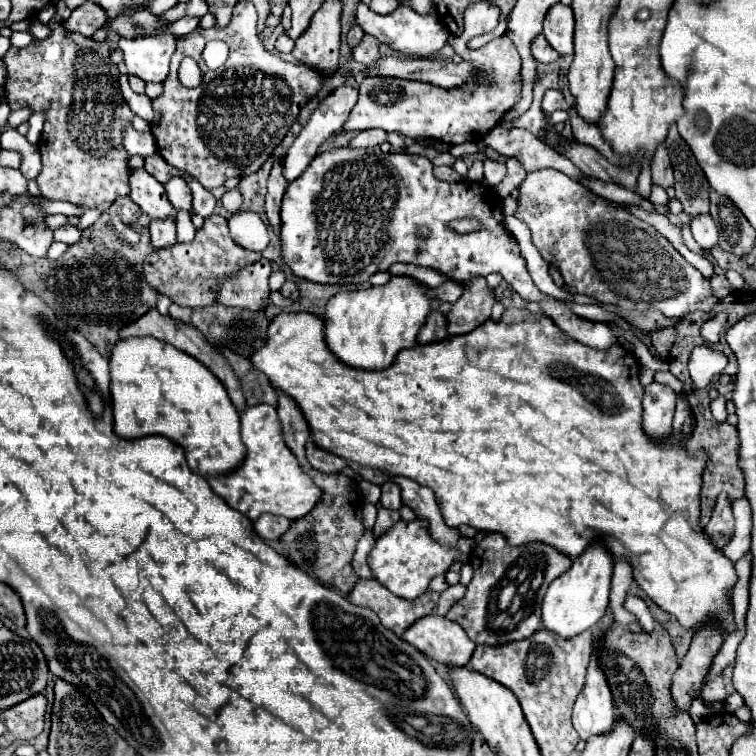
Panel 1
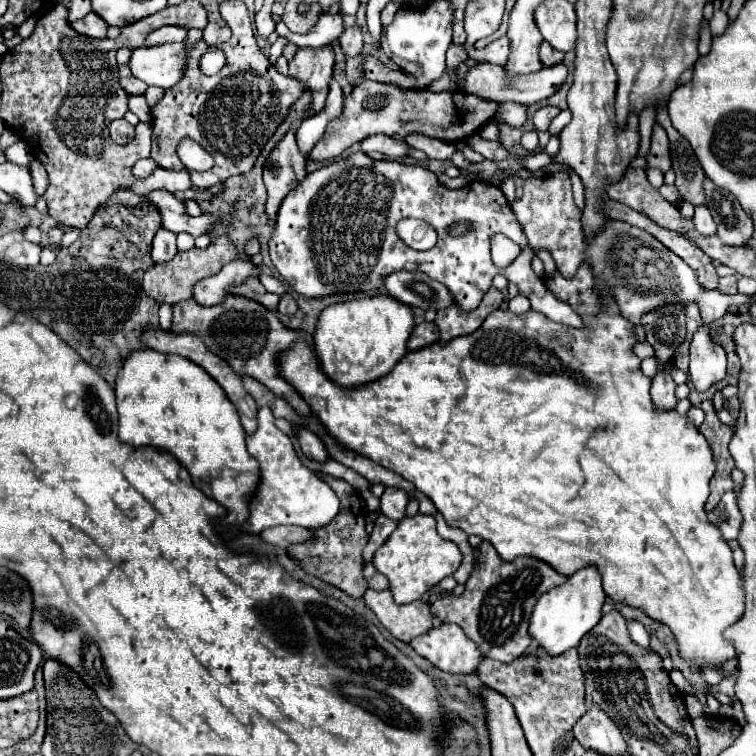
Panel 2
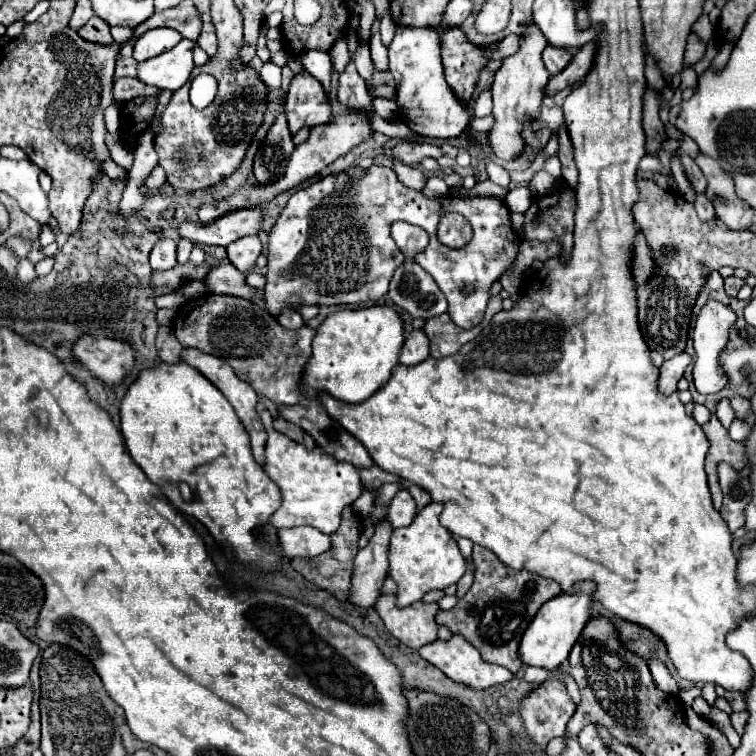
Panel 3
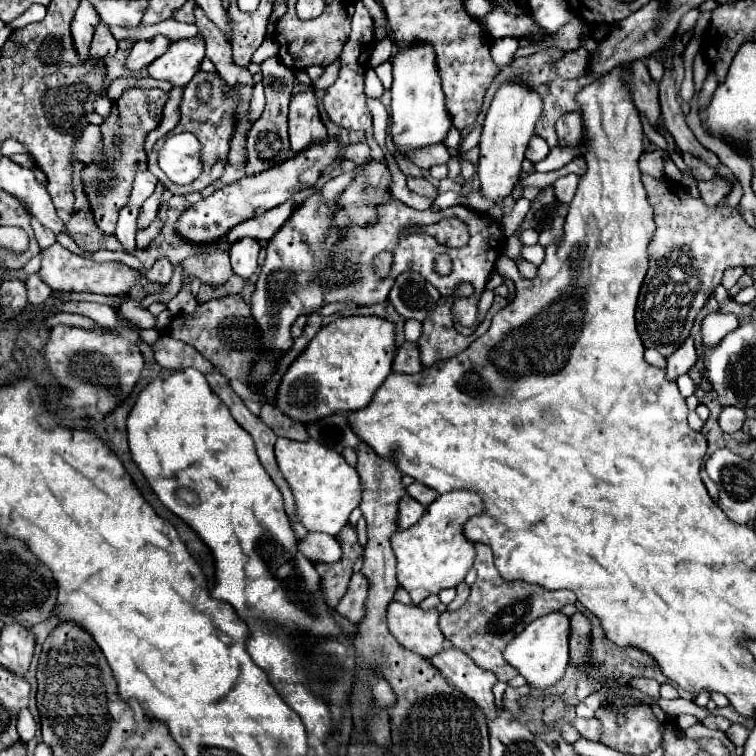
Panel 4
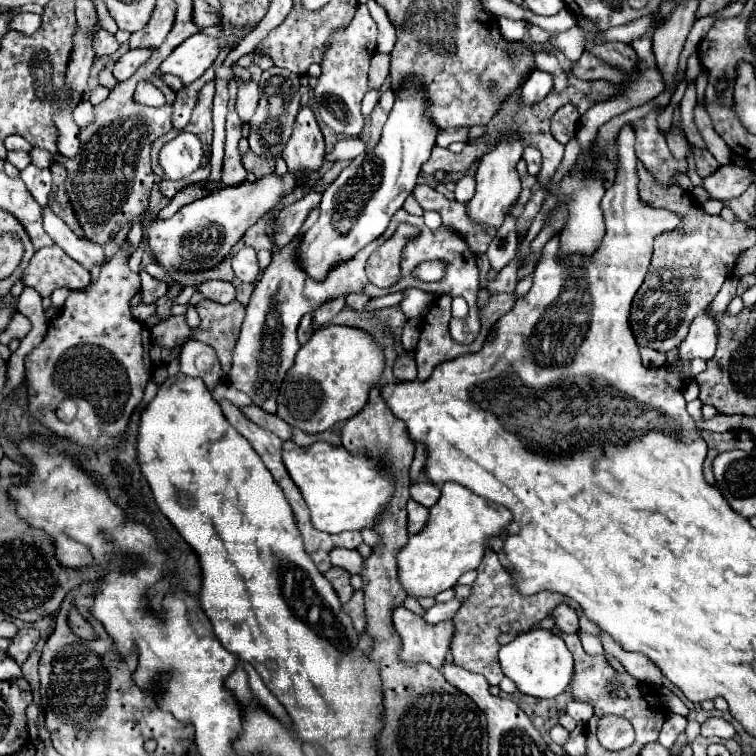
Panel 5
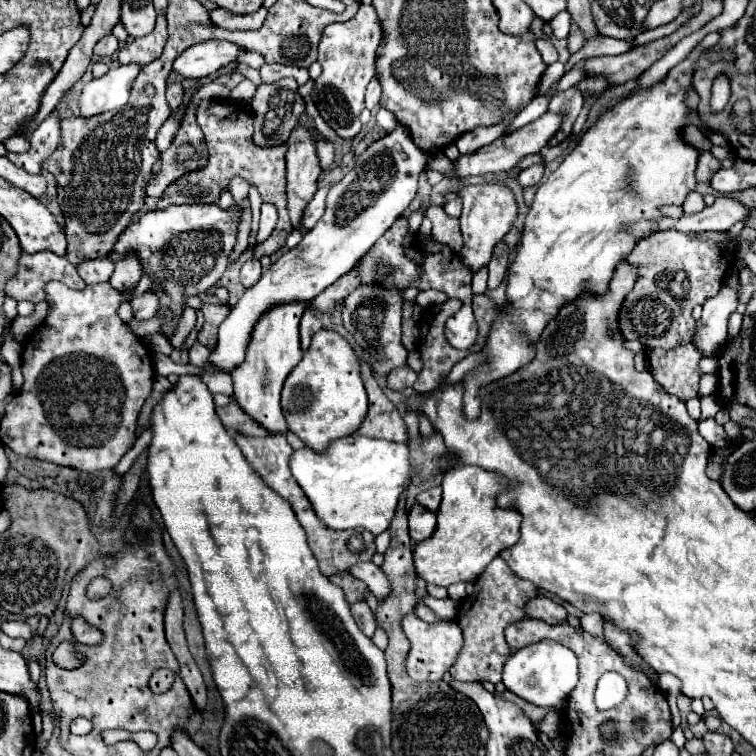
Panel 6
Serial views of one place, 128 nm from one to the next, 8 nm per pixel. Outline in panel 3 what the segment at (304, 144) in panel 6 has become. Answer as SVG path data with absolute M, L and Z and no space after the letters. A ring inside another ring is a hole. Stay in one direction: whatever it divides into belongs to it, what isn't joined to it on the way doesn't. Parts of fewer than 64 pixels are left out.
M306 70L294 74L290 82L286 118L292 134L296 134L304 124L316 126L330 122L332 118L332 108L322 84Z

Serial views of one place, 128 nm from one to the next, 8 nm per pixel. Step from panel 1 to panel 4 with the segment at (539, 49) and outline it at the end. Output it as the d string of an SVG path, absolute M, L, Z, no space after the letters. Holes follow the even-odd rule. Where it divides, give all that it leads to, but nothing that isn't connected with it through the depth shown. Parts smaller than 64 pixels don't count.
M576 48L572 52L566 52L554 66L556 66L556 72L558 76L564 76L564 78L580 78L586 74L586 68L588 68L588 52L584 48Z

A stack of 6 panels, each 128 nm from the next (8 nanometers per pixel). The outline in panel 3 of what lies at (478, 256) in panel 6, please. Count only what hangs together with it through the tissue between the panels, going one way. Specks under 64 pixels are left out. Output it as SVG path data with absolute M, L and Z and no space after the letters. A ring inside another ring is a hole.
M528 22L524 26L524 32L520 34L520 48L516 54L502 60L502 66L498 68L492 84L492 98L494 98L494 126L490 130L490 146L496 156L504 160L514 160L524 150L524 140L520 136L524 120L530 116L536 120L540 116L540 104L542 104L542 88L548 82L550 74L544 68L542 62L542 50L548 46L544 40L544 34L536 28L534 22Z

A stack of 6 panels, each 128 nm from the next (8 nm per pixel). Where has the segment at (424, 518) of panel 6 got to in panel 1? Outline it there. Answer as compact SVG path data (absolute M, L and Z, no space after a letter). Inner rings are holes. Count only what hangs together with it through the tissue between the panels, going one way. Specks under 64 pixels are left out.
M386 482L382 484L382 496L380 496L380 504L388 510L398 510L402 506L402 496L400 496L400 486L394 482Z

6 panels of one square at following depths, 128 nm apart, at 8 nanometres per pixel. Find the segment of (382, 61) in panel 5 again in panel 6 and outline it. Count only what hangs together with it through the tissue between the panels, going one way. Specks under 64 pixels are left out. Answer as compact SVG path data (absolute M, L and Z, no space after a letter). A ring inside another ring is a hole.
M374 76L374 78L370 80L368 88L366 88L366 108L368 108L368 110L372 110L372 108L380 102L380 92L382 92L380 80L378 80L378 76Z

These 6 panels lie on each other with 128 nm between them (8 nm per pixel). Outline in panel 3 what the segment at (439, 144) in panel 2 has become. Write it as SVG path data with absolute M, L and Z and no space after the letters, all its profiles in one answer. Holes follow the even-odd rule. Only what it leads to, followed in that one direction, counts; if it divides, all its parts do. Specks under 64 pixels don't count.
M376 114L376 118L372 118L372 128L376 128L376 132L382 132L396 140L422 140L422 136L416 136L416 132L412 132L406 124L388 122L388 120L380 118L378 114Z

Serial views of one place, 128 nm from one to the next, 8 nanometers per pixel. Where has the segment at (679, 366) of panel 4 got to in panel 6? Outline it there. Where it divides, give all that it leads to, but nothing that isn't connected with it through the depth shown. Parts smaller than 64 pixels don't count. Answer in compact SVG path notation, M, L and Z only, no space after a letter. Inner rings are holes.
M732 272L726 276L722 290L718 296L704 304L702 318L696 320L696 330L692 336L692 344L704 352L704 356L714 356L728 338L728 316L736 310L738 298L738 274Z

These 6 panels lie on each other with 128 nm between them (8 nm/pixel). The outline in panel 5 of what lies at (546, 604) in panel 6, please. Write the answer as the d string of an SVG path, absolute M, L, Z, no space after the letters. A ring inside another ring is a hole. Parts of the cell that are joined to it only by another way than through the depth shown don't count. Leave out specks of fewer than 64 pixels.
M560 604L554 610L554 618L556 618L556 626L562 632L568 632L568 634L578 632L578 616L576 616L576 610L570 608L568 604Z

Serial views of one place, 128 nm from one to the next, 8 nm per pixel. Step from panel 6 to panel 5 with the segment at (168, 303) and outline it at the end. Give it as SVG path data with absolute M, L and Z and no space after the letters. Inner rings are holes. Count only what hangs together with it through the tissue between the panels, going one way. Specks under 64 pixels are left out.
M272 172L256 182L242 182L238 186L224 186L208 196L186 204L172 218L156 218L148 230L148 244L154 258L168 268L180 270L204 270L224 260L230 248L242 238L242 234L256 224L264 214L272 212L292 190L296 188L296 176L286 172L284 176Z

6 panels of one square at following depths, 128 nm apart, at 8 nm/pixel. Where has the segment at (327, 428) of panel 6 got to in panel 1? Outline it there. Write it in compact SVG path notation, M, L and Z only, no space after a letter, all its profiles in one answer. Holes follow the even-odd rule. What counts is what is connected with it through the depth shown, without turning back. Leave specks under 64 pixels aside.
M392 276L384 286L338 292L328 300L324 314L328 348L348 366L362 370L388 368L400 350L416 346L416 336L430 308L432 300L424 296L424 284L410 276Z

